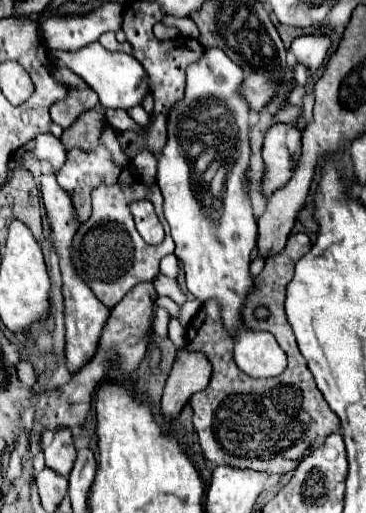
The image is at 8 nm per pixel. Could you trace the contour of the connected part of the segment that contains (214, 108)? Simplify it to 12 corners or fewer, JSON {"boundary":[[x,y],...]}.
{"boundary":[[187,68],[157,164],[189,292],[215,298],[253,378],[281,374],[243,326],[255,276],[245,72]]}

